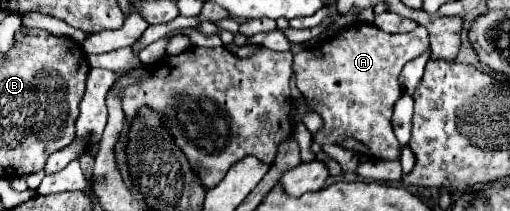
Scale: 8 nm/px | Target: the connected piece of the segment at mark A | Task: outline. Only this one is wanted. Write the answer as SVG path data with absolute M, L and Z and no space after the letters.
M361 23L361 33L355 33L355 37L331 37L317 47L294 54L293 73L297 89L305 99L313 101L315 113L319 113L323 119L323 127L313 135L313 141L319 145L335 143L357 155L367 155L373 159L399 159L399 141L395 139L391 127L393 105L403 95L399 73L407 61L421 55L427 47L429 35L425 27L415 27L411 33L391 35L375 25Z

